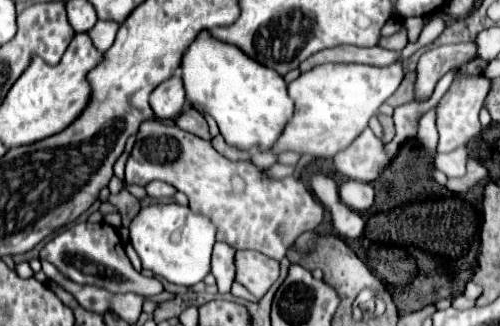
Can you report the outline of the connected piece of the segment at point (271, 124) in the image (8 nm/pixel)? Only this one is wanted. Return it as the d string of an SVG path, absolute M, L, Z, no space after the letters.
M207 29L199 33L199 37L185 51L181 61L181 79L183 79L187 101L199 113L211 115L219 125L219 131L225 137L225 141L239 149L267 151L277 141L285 123L293 115L293 101L287 95L287 83L283 81L283 77L273 69L259 65L257 61L251 61L251 57L247 57L239 47L227 45L225 41L215 41L215 37L211 37Z

